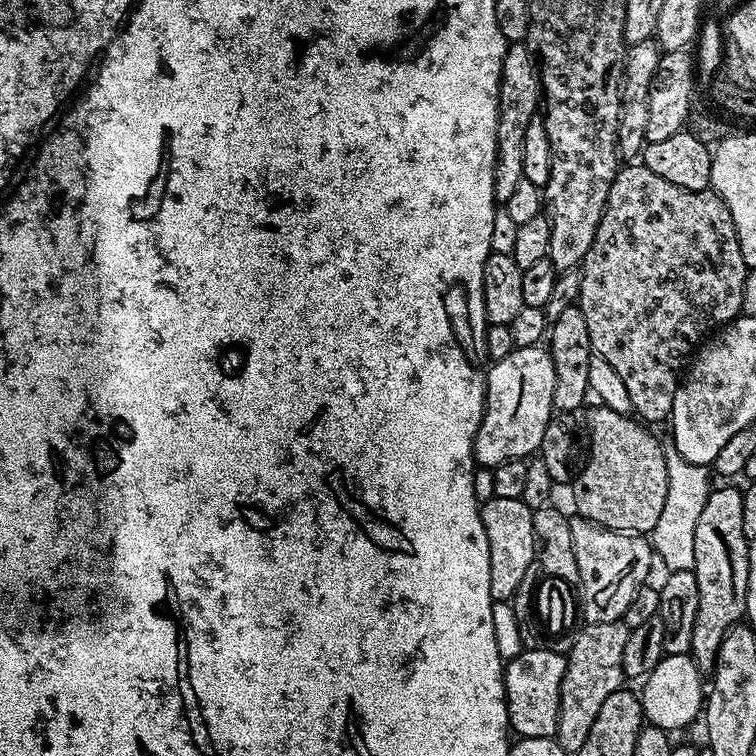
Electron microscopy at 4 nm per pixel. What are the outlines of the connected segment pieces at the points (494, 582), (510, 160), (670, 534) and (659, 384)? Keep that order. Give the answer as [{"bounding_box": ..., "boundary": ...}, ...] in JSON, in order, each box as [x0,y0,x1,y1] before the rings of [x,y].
[{"bounding_box":[480,498,538,601],"boundary":[[[490,498],[490,502],[481,504],[480,517],[486,530],[486,542],[490,548],[490,594],[493,601],[511,601],[512,595],[518,590],[522,578],[526,578],[526,570],[534,567],[538,560],[538,545],[534,534],[533,509],[526,506],[520,498]]]},{"bounding_box":[494,43,542,206],"boundary":[[[527,43],[509,44],[502,58],[500,75],[500,101],[498,102],[498,130],[496,131],[496,169],[494,170],[494,198],[503,206],[512,197],[518,182],[525,180],[523,159],[525,157],[526,130],[530,120],[542,108],[542,89],[538,60]]]},{"bounding_box":[650,446,710,572],"boundary":[[[671,446],[664,448],[664,457],[666,458],[668,483],[662,492],[660,510],[654,516],[656,525],[652,528],[650,543],[659,563],[661,560],[668,572],[677,572],[678,570],[691,572],[694,566],[694,526],[698,526],[698,518],[702,515],[702,506],[706,506],[706,498],[710,491],[709,469],[703,464],[688,462]]]},{"bounding_box":[578,162,750,425],"boundary":[[[642,162],[625,163],[617,171],[614,182],[610,186],[610,194],[606,198],[604,213],[594,234],[594,242],[590,242],[590,250],[578,271],[581,278],[578,306],[582,310],[582,318],[586,318],[586,330],[590,330],[593,353],[610,362],[610,367],[618,373],[618,378],[622,378],[622,383],[626,386],[626,394],[630,394],[632,412],[641,421],[649,425],[660,424],[663,420],[665,423],[672,414],[674,394],[682,387],[682,373],[690,357],[697,351],[698,345],[709,333],[727,324],[729,320],[735,320],[742,312],[742,286],[750,270],[744,265],[742,246],[734,230],[734,218],[730,218],[730,210],[726,202],[722,202],[719,194],[711,190],[691,192],[682,186],[674,186],[674,182],[666,182],[666,178],[658,178],[658,174],[654,174],[654,170],[650,170]]]}]

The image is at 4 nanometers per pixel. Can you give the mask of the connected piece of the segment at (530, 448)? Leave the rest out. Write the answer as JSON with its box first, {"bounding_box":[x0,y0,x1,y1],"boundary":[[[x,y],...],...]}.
{"bounding_box":[474,347,554,469],"boundary":[[[547,347],[515,348],[506,358],[495,361],[487,369],[484,385],[484,417],[478,426],[478,434],[474,438],[474,450],[477,465],[481,469],[497,468],[502,462],[523,460],[531,457],[539,449],[542,434],[546,434],[546,426],[554,419],[554,362]]]}

